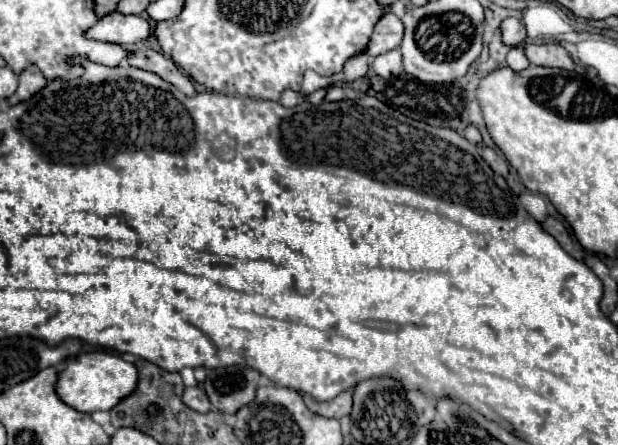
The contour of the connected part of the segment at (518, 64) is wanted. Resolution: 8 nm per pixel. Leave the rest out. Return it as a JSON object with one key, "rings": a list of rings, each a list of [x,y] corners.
{"rings":[[[512,47],[512,49],[508,51],[508,55],[506,55],[506,65],[508,65],[510,69],[514,69],[514,71],[524,71],[530,63],[528,63],[528,59],[526,59],[526,55],[522,53],[520,47]]]}

